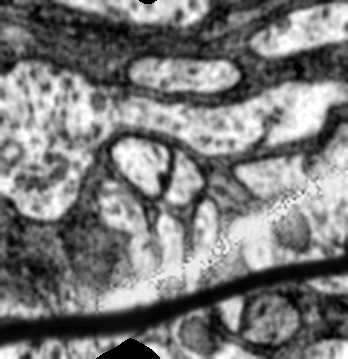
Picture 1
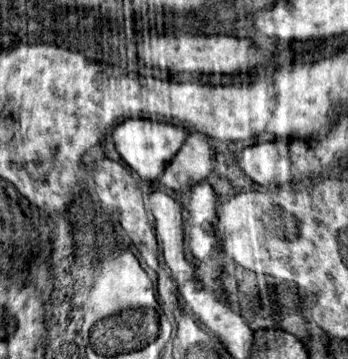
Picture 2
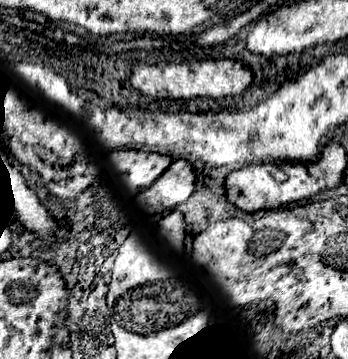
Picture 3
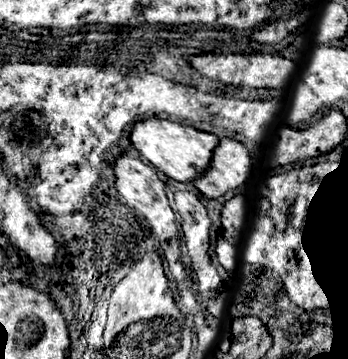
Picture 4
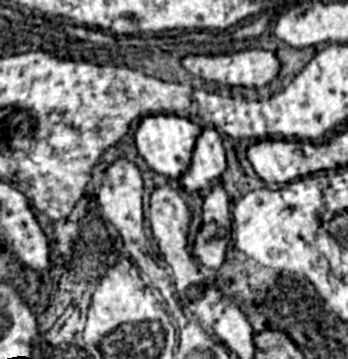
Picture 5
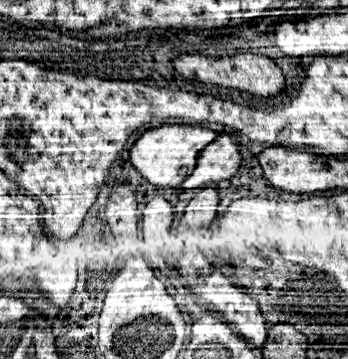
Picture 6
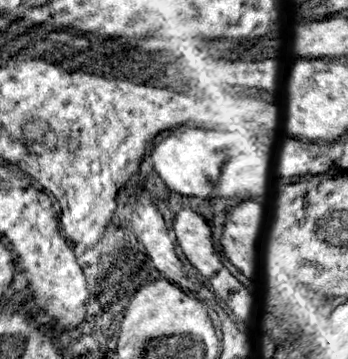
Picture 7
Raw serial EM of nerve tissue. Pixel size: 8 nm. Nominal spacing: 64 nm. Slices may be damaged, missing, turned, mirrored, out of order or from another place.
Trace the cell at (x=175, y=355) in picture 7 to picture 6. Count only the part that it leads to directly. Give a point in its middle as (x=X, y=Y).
(x=139, y=327)

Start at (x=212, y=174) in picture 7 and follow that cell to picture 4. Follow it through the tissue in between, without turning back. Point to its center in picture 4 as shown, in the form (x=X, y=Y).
(x=173, y=149)

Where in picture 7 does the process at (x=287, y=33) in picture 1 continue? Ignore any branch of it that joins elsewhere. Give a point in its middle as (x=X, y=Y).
(x=338, y=38)

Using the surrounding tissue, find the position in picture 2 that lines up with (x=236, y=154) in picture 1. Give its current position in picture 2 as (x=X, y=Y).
(x=243, y=138)

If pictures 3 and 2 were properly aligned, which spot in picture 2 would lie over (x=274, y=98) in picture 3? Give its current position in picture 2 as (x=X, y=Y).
(x=290, y=78)

